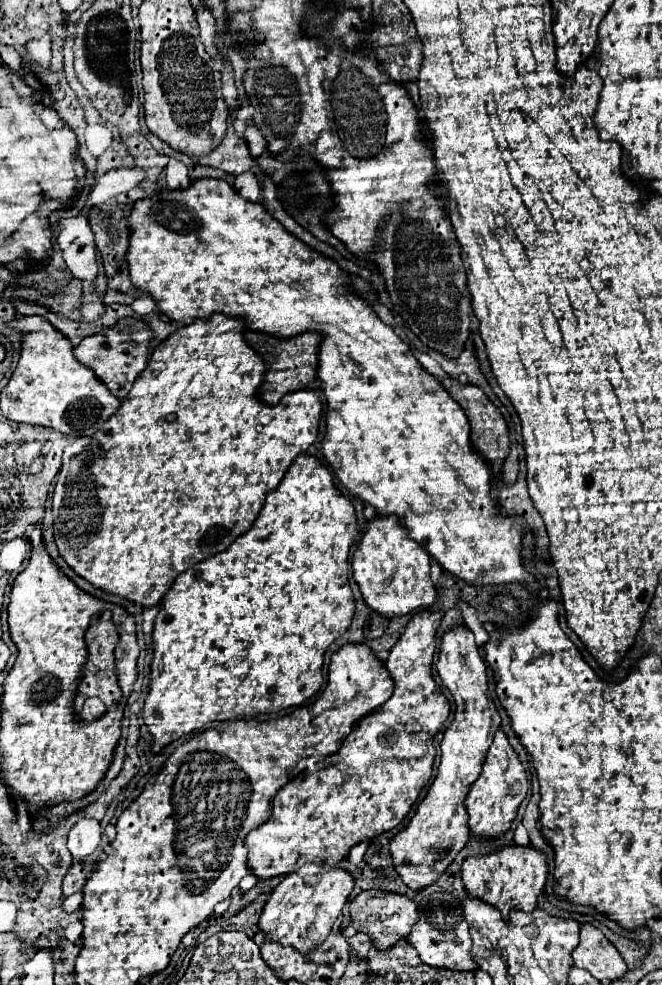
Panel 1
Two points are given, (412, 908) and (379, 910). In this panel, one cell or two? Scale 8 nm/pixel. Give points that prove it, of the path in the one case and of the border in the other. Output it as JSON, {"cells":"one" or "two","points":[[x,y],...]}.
{"cells":"one","points":[[395,905],[380,911]]}

